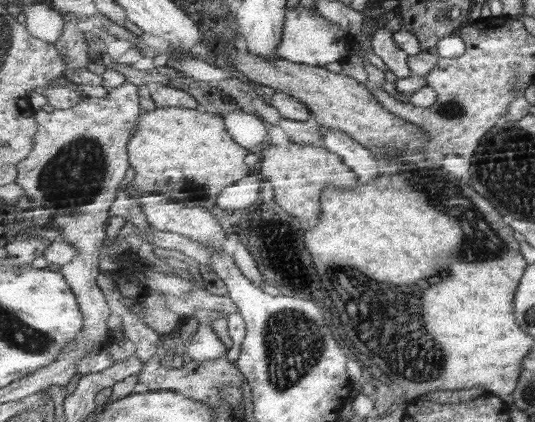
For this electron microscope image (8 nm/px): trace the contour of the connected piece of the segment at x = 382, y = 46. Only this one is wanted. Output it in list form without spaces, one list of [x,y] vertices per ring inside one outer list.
[[[389,27],[378,28],[373,37],[374,54],[379,56],[385,62],[387,68],[391,70],[399,79],[413,76],[408,60],[410,54],[407,54],[398,41],[393,39],[394,32]]]

